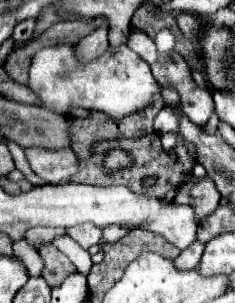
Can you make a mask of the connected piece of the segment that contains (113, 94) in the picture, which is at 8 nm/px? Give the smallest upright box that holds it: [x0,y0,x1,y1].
[30,44,160,120]

